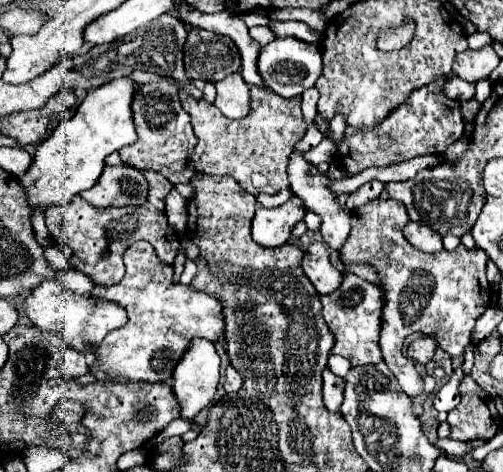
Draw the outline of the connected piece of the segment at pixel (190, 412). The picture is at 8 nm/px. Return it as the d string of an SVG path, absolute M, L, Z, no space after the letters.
M197 337L197 341L193 341L193 345L189 345L189 349L185 349L185 357L181 357L177 367L173 369L173 379L171 379L173 391L181 405L181 419L185 419L185 421L195 419L197 413L213 401L213 395L215 395L215 389L219 383L219 363L221 363L221 359L211 341Z

